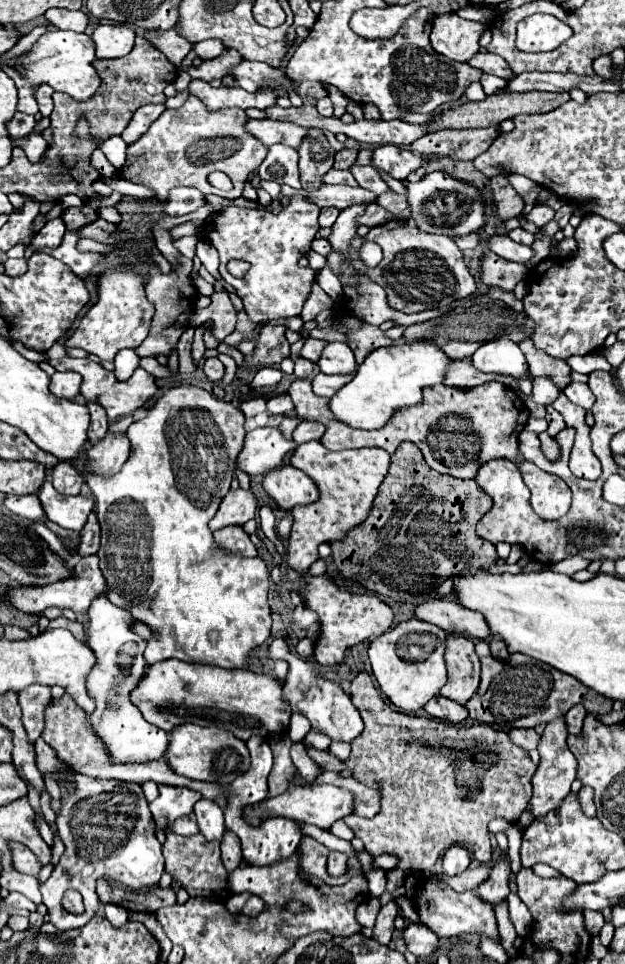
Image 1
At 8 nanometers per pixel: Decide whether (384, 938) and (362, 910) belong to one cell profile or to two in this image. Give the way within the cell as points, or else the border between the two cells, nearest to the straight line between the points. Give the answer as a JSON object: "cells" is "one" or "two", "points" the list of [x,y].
{"cells":"two","points":[[373,928],[374,925],[376,925],[376,917],[378,917],[378,913],[380,913],[380,909],[382,909],[383,907]]}

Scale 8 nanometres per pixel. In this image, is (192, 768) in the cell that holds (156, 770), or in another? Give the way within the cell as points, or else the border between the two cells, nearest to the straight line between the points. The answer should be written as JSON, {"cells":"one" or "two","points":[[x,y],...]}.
{"cells":"two","points":[[163,759],[172,768],[172,771],[174,773],[177,773],[182,777],[187,777],[188,779],[194,781],[205,781],[225,786]]}

